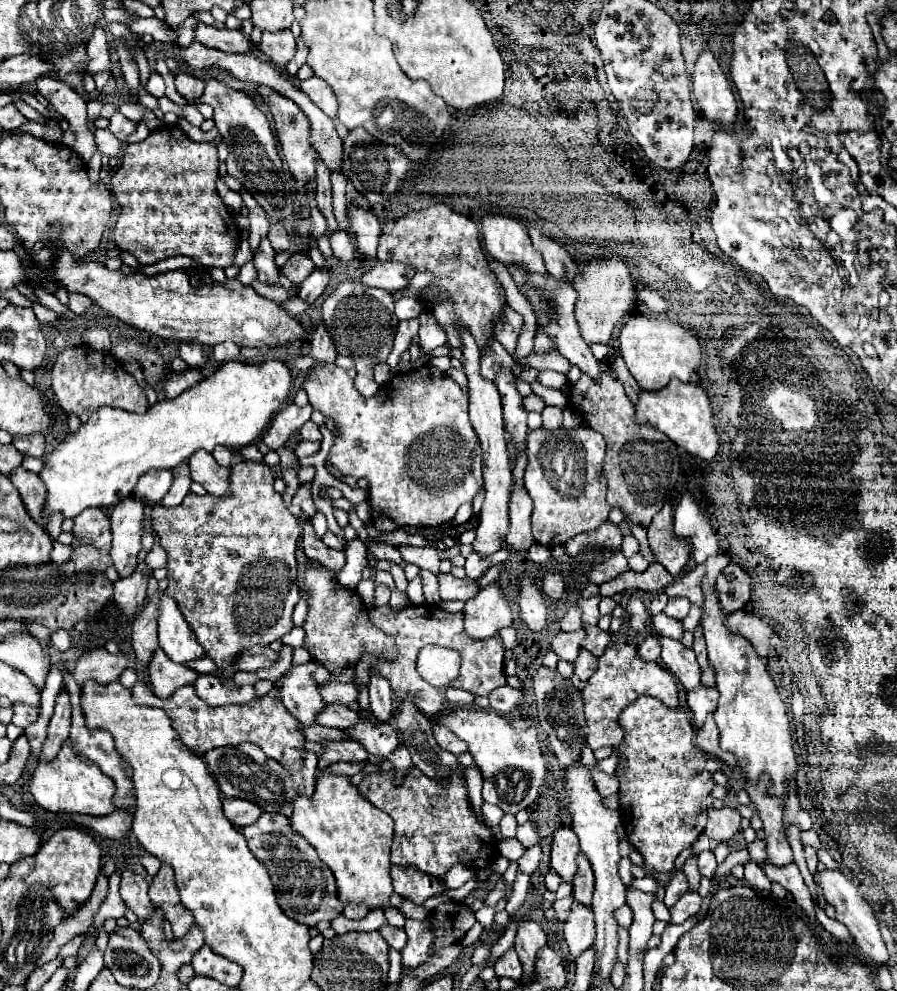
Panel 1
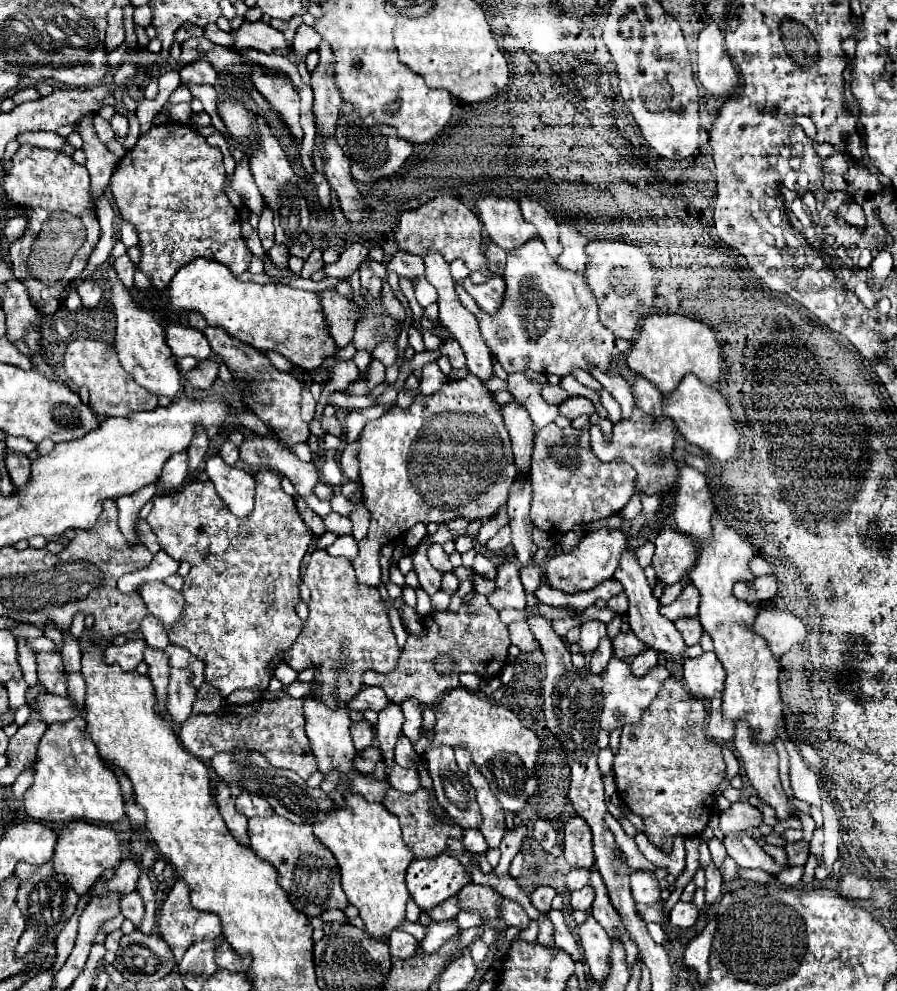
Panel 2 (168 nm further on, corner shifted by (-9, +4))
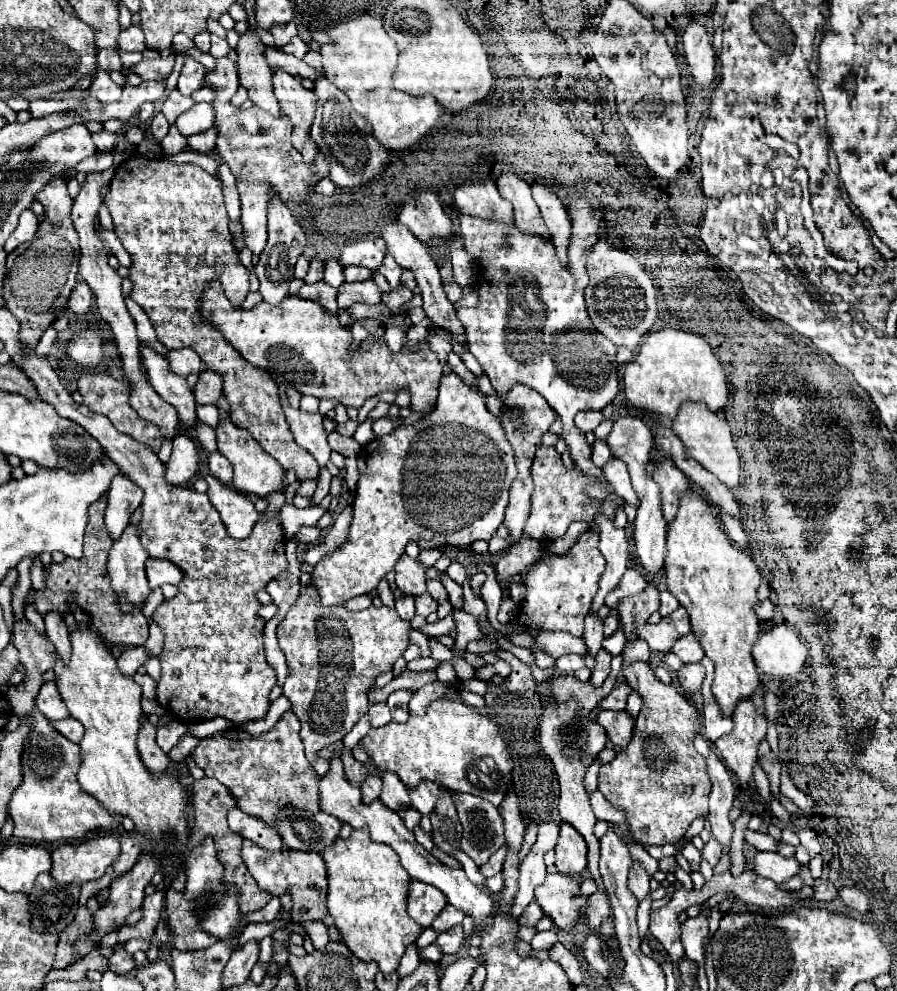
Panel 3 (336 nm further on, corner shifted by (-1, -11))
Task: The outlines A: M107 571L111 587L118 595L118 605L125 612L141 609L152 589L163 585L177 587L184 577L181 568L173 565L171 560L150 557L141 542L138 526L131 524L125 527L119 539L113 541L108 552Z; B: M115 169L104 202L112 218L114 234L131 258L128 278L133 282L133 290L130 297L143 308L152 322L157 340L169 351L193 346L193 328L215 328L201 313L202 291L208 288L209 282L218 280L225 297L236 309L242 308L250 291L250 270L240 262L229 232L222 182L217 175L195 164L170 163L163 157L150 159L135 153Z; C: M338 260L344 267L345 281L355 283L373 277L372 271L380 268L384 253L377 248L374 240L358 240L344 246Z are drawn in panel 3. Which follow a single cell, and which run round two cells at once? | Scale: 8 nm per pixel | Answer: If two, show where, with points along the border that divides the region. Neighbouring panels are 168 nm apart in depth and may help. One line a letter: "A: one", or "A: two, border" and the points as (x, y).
A: two, border (149, 556), (145, 561), (145, 575), (147, 583), (152, 588)
B: one
C: two, border (344, 267), (349, 264), (360, 264), (371, 271)

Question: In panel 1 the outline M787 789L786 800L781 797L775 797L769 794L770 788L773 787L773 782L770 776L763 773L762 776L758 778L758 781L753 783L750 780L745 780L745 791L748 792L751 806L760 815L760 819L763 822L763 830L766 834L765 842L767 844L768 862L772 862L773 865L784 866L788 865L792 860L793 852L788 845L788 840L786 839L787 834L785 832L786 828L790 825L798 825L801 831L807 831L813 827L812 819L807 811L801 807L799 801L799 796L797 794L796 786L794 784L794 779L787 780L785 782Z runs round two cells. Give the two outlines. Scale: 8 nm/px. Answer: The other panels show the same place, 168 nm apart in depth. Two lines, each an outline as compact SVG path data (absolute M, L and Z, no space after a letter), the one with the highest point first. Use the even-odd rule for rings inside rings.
M763 773L755 783L746 779L744 790L748 792L750 805L758 812L764 824L763 830L766 834L765 842L768 853L767 861L772 862L773 865L784 866L793 861L793 852L786 839L786 828L783 821L785 800L769 794L772 787L773 782L770 776Z
M794 779L787 780L785 785L787 789L785 811L783 813L785 828L790 825L798 825L801 831L807 831L807 829L810 830L811 827L813 827L812 819L809 813L801 807Z

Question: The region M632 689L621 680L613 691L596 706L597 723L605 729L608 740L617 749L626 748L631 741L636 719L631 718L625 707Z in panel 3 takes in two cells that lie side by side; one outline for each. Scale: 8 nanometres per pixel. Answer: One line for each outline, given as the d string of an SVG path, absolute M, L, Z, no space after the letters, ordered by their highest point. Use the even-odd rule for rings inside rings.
M621 680L617 686L613 687L613 691L606 698L603 698L600 704L597 704L596 711L612 710L620 712L625 710L631 692L632 689L629 684L626 684L625 680Z
M612 710L596 711L597 723L605 729L608 740L617 749L626 748L631 741L633 727L636 719L631 718L625 710L614 712Z

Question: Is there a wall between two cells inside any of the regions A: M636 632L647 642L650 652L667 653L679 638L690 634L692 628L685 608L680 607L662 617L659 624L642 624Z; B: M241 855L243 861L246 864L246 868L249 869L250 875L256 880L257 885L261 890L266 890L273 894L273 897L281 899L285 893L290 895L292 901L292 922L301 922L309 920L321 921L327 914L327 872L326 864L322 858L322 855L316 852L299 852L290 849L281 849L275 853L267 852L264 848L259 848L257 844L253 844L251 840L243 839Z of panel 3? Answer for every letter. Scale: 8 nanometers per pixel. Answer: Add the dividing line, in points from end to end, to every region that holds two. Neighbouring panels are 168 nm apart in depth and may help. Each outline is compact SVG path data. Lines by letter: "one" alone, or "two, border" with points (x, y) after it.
A: one
B: one

